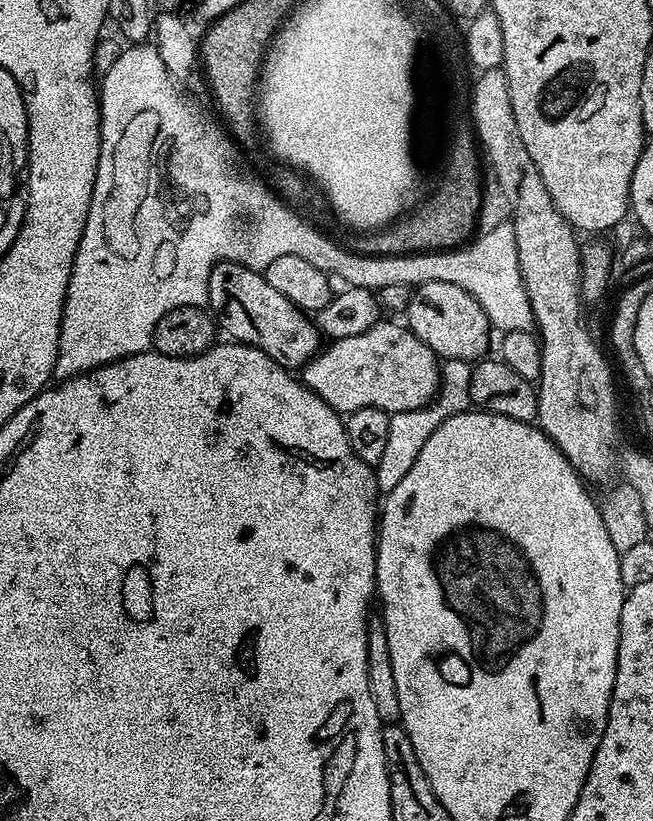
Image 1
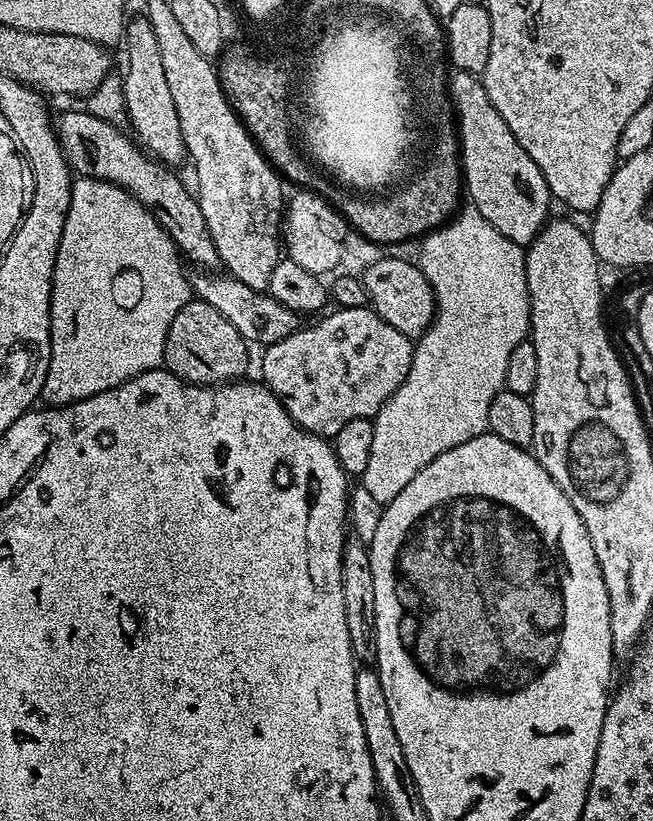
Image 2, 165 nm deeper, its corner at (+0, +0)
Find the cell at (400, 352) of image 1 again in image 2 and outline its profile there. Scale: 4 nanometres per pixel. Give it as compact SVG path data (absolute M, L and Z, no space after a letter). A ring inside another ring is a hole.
M371 307L336 308L317 324L301 326L282 342L263 349L263 383L305 432L331 438L354 418L375 417L402 386L412 365L413 341L373 312Z

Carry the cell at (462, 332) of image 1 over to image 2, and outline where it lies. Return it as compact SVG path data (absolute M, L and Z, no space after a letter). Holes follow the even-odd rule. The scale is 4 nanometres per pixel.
M385 255L362 273L364 288L368 292L370 307L377 312L394 330L409 338L423 336L435 319L436 296L419 263L399 260L396 256Z

